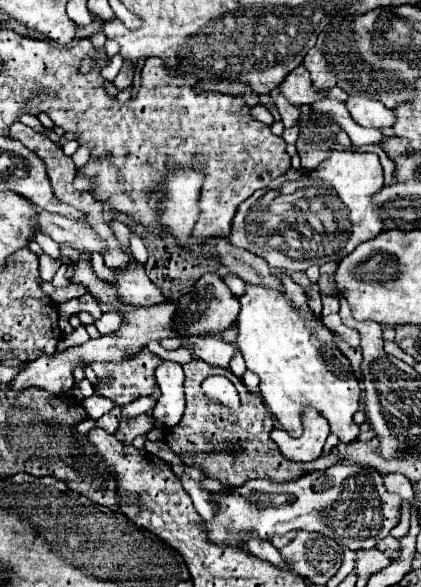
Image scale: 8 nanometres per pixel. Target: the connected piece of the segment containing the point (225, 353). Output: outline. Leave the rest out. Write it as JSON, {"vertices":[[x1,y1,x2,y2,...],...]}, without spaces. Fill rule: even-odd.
{"vertices":[[204,336,204,338,194,338,192,342,192,354,200,360,204,360,210,366,220,366,228,368,230,360,236,354,236,346,230,342,224,342,218,336]]}

